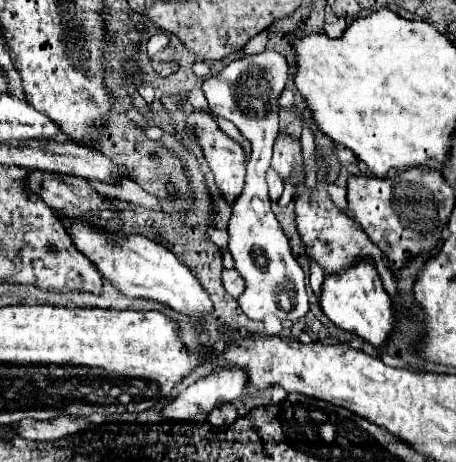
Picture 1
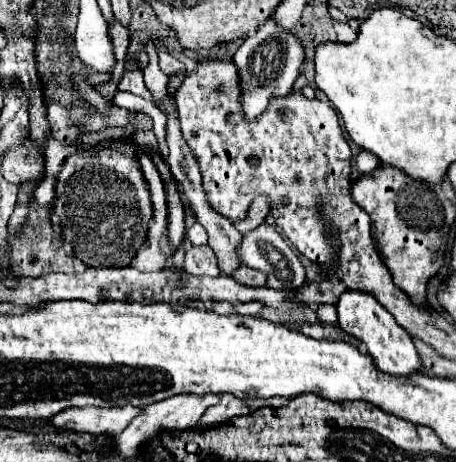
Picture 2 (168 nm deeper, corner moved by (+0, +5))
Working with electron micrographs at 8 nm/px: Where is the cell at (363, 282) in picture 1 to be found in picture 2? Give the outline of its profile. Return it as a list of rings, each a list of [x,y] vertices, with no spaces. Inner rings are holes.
[[[347,290],[341,294],[337,302],[339,312],[339,326],[347,334],[355,336],[367,346],[367,354],[373,358],[373,362],[381,368],[381,372],[395,374],[395,376],[411,376],[417,372],[423,372],[421,358],[415,350],[415,344],[405,328],[401,328],[395,318],[381,308],[381,304],[375,298],[369,298],[369,294],[357,294],[357,290]]]

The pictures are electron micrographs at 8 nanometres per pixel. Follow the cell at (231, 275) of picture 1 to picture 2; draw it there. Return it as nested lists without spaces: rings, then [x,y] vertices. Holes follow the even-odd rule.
[[[241,266],[235,270],[233,278],[237,278],[237,282],[245,284],[245,286],[265,286],[267,284],[267,274],[253,270],[249,266]]]

